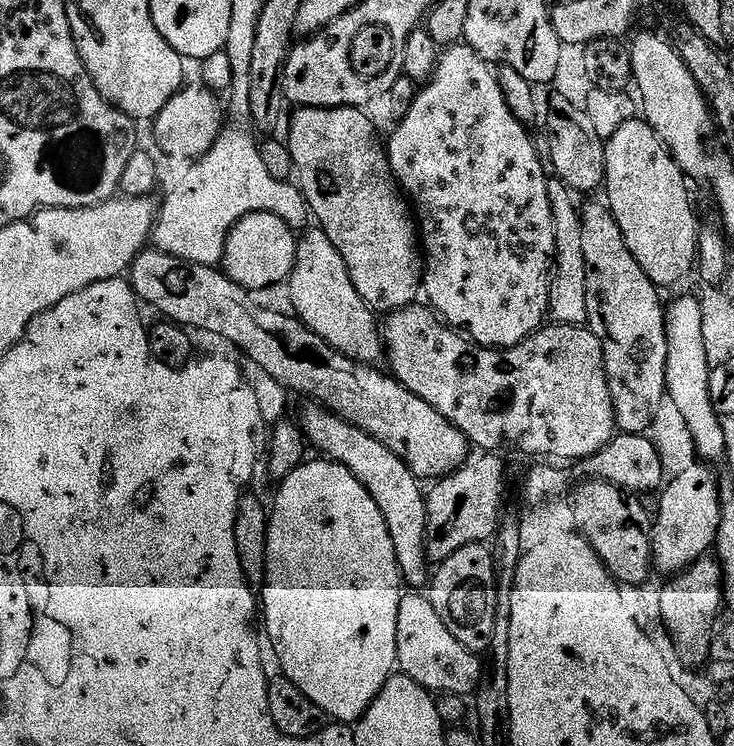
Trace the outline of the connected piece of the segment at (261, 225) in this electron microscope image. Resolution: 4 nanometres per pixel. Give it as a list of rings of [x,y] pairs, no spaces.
[[[251,212],[243,216],[228,232],[228,240],[224,243],[224,258],[222,271],[229,276],[238,286],[248,289],[249,293],[256,294],[263,288],[272,288],[280,284],[289,275],[296,271],[296,253],[298,251],[297,233],[292,233],[289,221],[282,216],[276,216],[273,212]]]

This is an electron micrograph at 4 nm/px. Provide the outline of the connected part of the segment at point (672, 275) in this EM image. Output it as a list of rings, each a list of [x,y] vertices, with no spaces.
[[[643,118],[627,120],[604,146],[604,184],[608,188],[606,203],[622,230],[622,238],[634,254],[638,266],[652,279],[653,284],[676,284],[697,263],[698,223],[692,200],[688,197],[689,181],[672,157],[655,128]]]

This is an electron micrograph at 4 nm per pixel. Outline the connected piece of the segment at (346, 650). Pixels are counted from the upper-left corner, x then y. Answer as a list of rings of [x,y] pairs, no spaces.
[[[327,458],[309,459],[290,473],[286,479],[279,481],[276,501],[270,504],[268,517],[268,537],[266,538],[266,574],[262,589],[262,616],[264,612],[264,628],[272,639],[272,648],[280,659],[279,671],[314,706],[324,711],[325,717],[349,726],[355,725],[366,714],[366,710],[374,702],[374,698],[386,686],[386,682],[397,671],[396,647],[398,646],[398,610],[402,595],[402,577],[400,567],[394,554],[394,542],[390,542],[390,530],[386,530],[386,518],[382,518],[382,510],[378,510],[378,502],[370,498],[366,486],[346,470],[346,466],[337,464]]]

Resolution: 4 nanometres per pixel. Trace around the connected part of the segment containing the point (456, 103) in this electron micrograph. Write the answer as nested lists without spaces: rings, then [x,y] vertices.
[[[461,42],[443,49],[431,80],[417,91],[409,112],[398,120],[396,126],[392,137],[386,140],[388,165],[392,171],[392,179],[396,181],[399,191],[410,201],[415,219],[418,221],[419,243],[422,245],[423,255],[422,292],[424,296],[428,295],[427,303],[449,328],[455,328],[457,332],[467,336],[472,343],[482,348],[513,348],[514,345],[521,344],[526,337],[542,327],[548,316],[550,269],[556,258],[554,214],[548,193],[549,173],[542,159],[542,152],[536,149],[531,134],[524,129],[527,128],[525,121],[518,119],[510,110],[510,106],[506,106],[506,98],[502,98],[502,86],[498,86],[495,71],[488,61],[483,60],[473,48]]]

